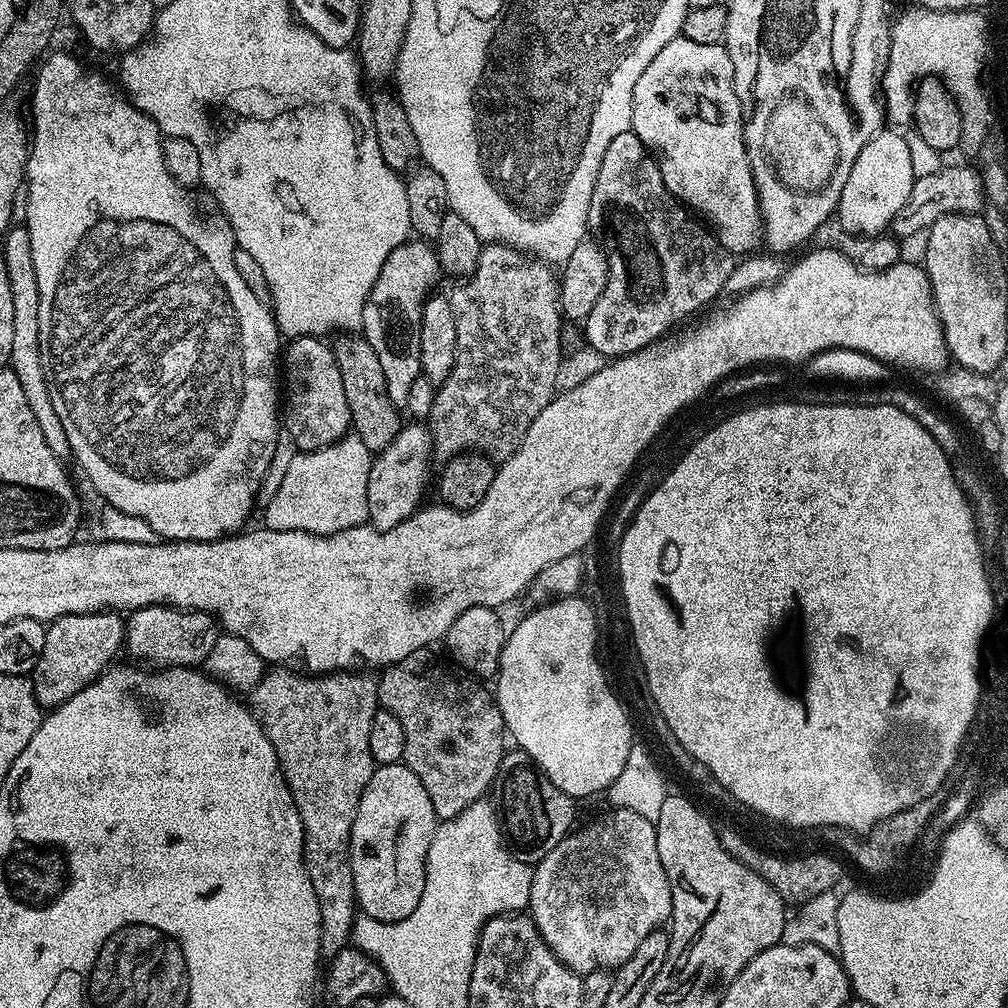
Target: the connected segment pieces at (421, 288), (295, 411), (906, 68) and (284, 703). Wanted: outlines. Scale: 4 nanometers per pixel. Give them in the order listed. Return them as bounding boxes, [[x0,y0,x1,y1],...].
[[361,238,442,406],[282,334,353,452],[881,9,992,160],[250,666,378,958]]

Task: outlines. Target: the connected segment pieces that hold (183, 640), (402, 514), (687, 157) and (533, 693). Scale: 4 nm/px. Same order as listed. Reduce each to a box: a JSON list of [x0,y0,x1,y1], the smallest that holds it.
[[124,604,222,669],[366,422,433,532],[630,34,762,254],[494,594,633,798]]

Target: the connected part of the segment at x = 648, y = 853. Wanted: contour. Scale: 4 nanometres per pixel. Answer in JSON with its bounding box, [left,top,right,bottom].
[527,808,672,973]

